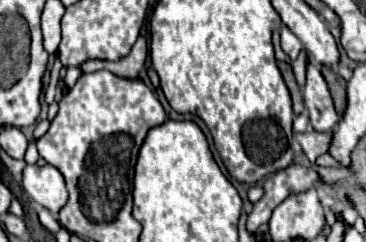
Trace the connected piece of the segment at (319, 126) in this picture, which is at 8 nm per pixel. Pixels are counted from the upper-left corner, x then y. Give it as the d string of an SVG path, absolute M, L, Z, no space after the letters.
M313 62L307 68L307 84L303 90L303 98L305 98L305 108L311 116L311 126L317 132L331 132L339 122L339 116L333 108L333 100L321 76L321 70L315 68Z

